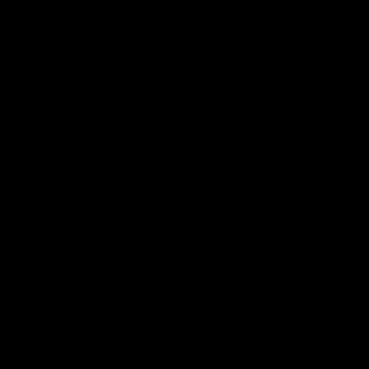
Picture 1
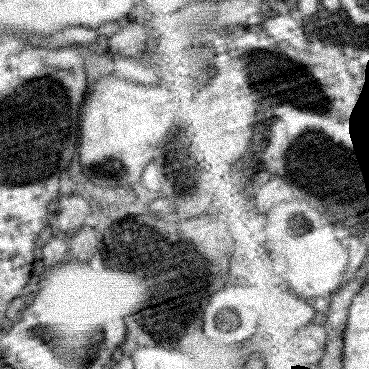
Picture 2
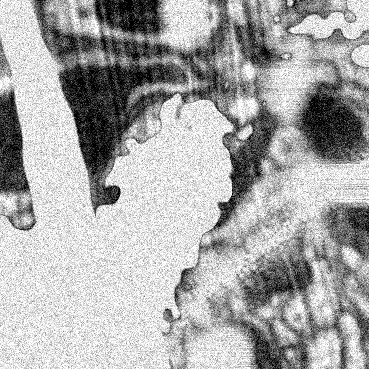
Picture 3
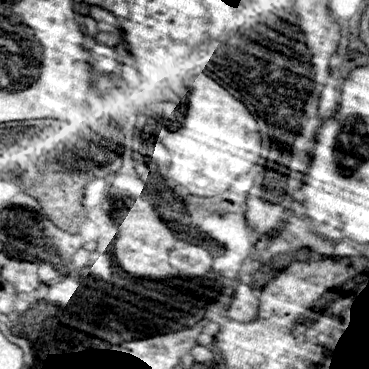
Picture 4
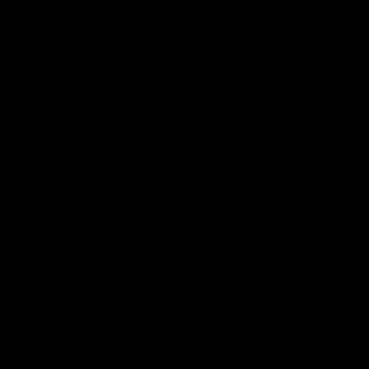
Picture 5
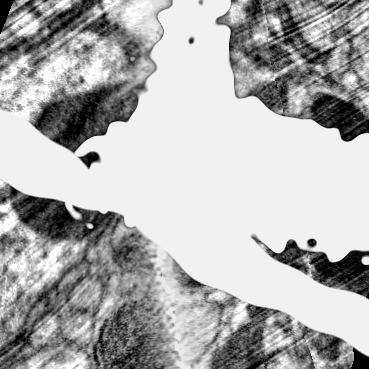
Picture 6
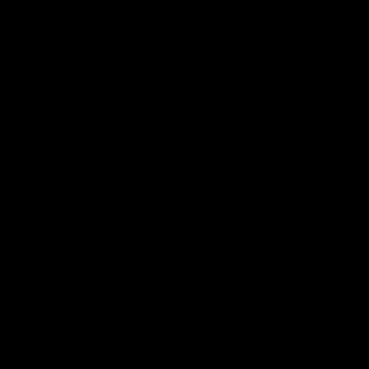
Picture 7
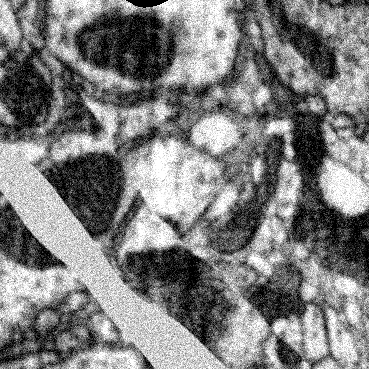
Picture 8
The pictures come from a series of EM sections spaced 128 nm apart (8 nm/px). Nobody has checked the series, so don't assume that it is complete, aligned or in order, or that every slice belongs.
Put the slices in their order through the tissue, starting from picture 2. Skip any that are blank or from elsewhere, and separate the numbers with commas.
2, 6, 4, 3, 8

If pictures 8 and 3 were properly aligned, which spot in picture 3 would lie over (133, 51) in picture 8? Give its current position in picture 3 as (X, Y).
(147, 20)

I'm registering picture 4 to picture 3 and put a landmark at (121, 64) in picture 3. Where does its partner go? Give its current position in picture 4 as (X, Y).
(301, 116)

